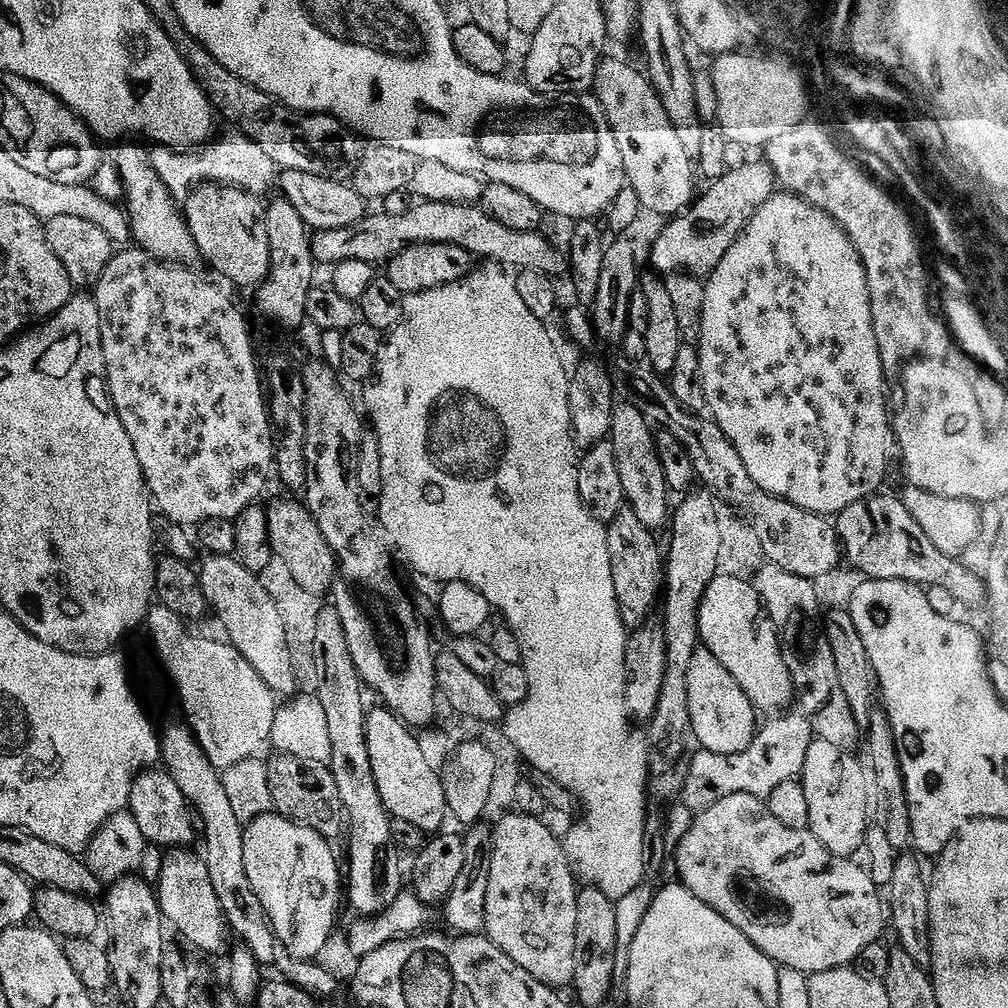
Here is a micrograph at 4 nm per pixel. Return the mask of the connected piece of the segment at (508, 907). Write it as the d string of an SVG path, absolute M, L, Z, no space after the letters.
M522 818L506 822L500 828L500 836L496 836L496 844L500 844L500 848L490 866L486 935L505 954L514 958L522 970L534 974L534 978L543 984L550 984L557 990L563 989L563 984L571 985L575 981L578 953L581 951L580 892L576 888L577 873L573 861L565 848L556 848L556 840L552 840L540 824L522 822Z

